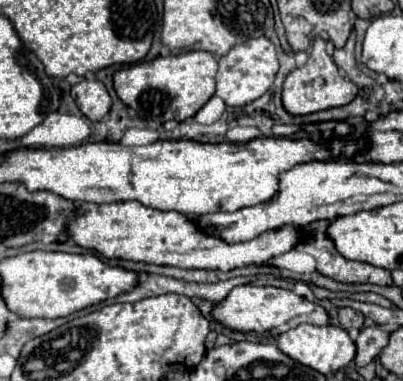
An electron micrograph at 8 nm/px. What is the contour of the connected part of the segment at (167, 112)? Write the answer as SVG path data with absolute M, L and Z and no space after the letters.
M192 50L176 56L158 56L152 62L138 62L132 66L126 66L114 74L114 90L118 98L134 108L140 118L150 120L160 118L160 120L186 120L194 116L212 96L216 90L216 72L218 72L218 62L210 52L202 50Z

